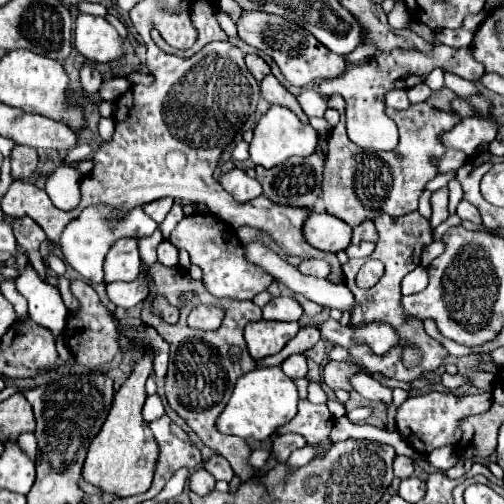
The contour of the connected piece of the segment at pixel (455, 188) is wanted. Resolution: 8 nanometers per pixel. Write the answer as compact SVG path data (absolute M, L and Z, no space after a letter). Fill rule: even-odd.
M452 178L448 182L448 188L450 188L450 214L456 212L456 204L462 200L462 186L456 178Z

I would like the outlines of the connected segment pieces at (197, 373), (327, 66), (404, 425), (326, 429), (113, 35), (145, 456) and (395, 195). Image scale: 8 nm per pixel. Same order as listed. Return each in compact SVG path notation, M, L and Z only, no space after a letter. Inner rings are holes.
M194 280L194 296L196 296L194 304L200 304L200 302L214 304L214 306L222 306L226 310L220 330L216 330L216 332L198 332L196 330L194 334L186 334L184 322L164 324L164 322L158 322L156 318L150 318L150 314L146 314L146 310L142 310L142 322L146 324L148 320L152 320L152 324L156 326L156 332L170 344L170 366L168 366L168 374L166 374L166 398L168 398L170 408L196 432L196 436L210 450L214 450L216 454L224 456L230 462L230 466L234 468L240 482L246 482L246 480L252 480L258 476L258 470L248 464L248 458L252 454L250 446L246 444L246 440L242 440L238 436L218 434L214 430L214 422L216 422L216 416L224 410L226 402L230 400L236 380L256 368L256 362L248 354L242 332L248 322L262 320L262 310L250 300L214 298L206 290L206 286L198 280Z
M242 10L236 22L236 28L238 28L238 36L246 44L262 50L278 64L278 68L282 70L282 74L292 86L308 86L314 80L336 78L338 74L346 70L346 60L342 56L330 52L308 30L304 30L300 24L294 24L282 16L268 14L262 10Z
M428 392L422 396L408 398L396 414L396 430L406 438L406 442L418 450L420 454L430 454L442 446L456 446L462 438L458 422L472 414L486 412L490 408L492 396L488 392L474 394L474 396L454 396L452 392Z
M300 400L296 418L290 420L286 424L286 428L280 428L278 434L298 432L306 438L308 444L320 444L318 456L322 456L330 448L330 444L326 444L326 440L332 430L332 424L334 424L334 418L326 404L312 404L308 400Z
M80 14L76 20L76 50L94 62L116 62L124 56L124 40L104 18Z
M146 346L142 358L134 360L132 374L126 382L116 390L112 410L98 432L98 436L90 442L90 450L84 462L84 480L98 486L106 494L116 496L134 496L144 494L154 478L156 460L158 460L158 442L154 440L148 422L142 418L142 406L146 400L146 380L152 372L152 350ZM144 460L144 464L140 464Z
M440 90L432 96L432 102L436 106L422 102L412 104L408 110L392 110L392 120L396 120L400 130L400 142L396 152L392 150L378 154L374 150L362 150L350 141L344 118L346 102L341 95L330 96L328 106L340 110L342 118L328 136L328 158L322 184L322 200L326 212L338 216L350 226L358 226L364 220L374 220L382 212L392 218L414 212L418 208L418 198L424 192L426 182L436 176L436 166L430 162L430 156L442 156L446 152L446 148L442 148L440 136L458 120L462 120L462 116L450 108L452 98L452 90Z

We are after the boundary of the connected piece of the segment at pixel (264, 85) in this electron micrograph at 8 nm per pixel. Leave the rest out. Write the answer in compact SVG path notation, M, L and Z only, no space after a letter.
M266 76L262 82L260 82L260 94L266 102L270 104L282 104L286 108L290 108L294 114L298 114L302 118L302 122L308 122L308 116L302 112L296 96L292 96L274 76Z

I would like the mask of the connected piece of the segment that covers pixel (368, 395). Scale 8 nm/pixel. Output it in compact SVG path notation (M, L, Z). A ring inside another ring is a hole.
M358 374L352 378L352 386L354 390L358 390L358 394L362 394L366 400L382 400L388 404L392 400L392 388L382 386L378 380L366 376L366 374Z

